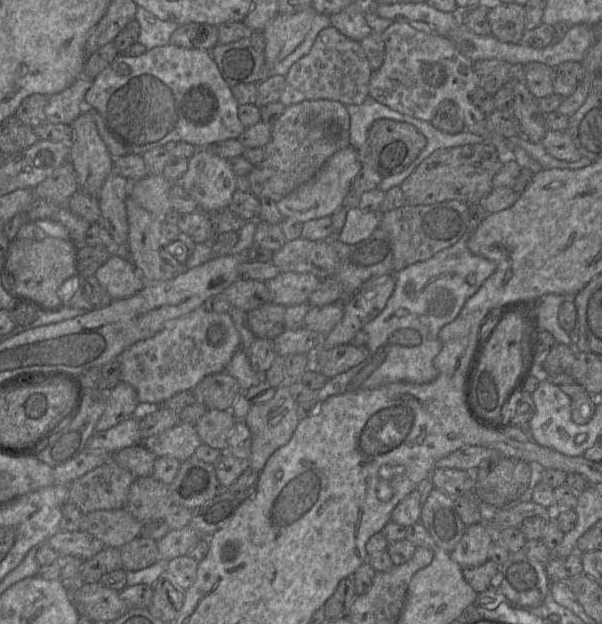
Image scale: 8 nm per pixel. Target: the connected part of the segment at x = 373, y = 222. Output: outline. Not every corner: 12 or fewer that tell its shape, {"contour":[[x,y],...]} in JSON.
{"contour":[[347,210],[341,232],[345,244],[367,239],[379,226],[380,212]]}

